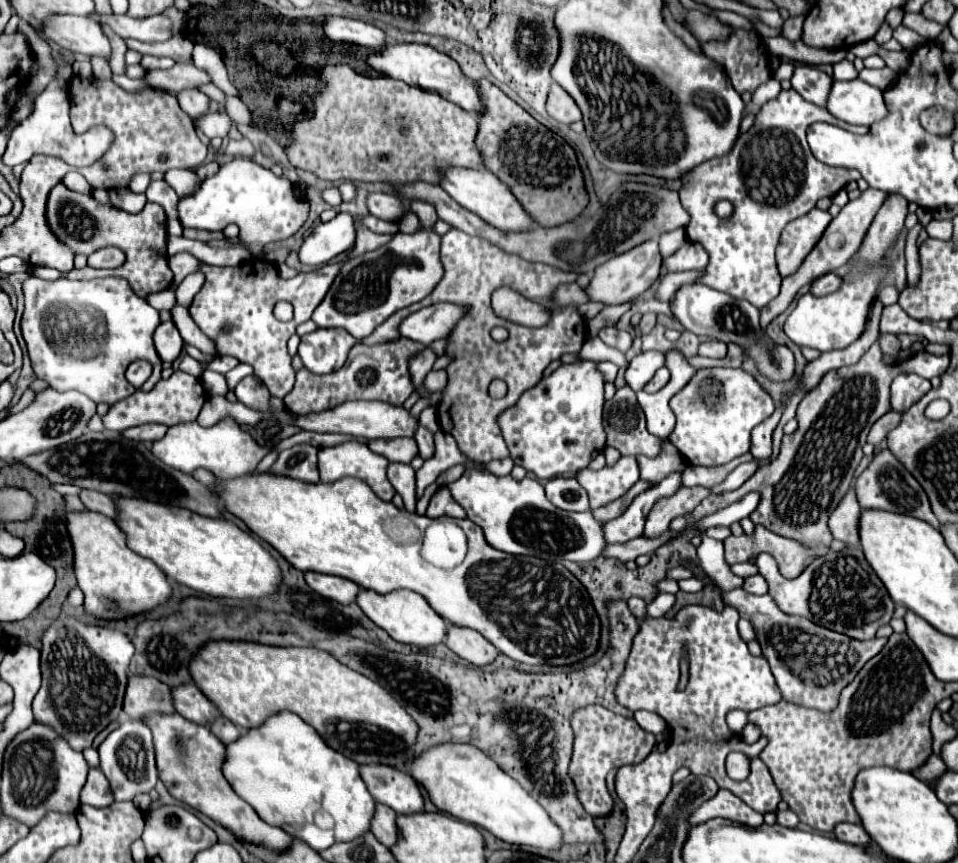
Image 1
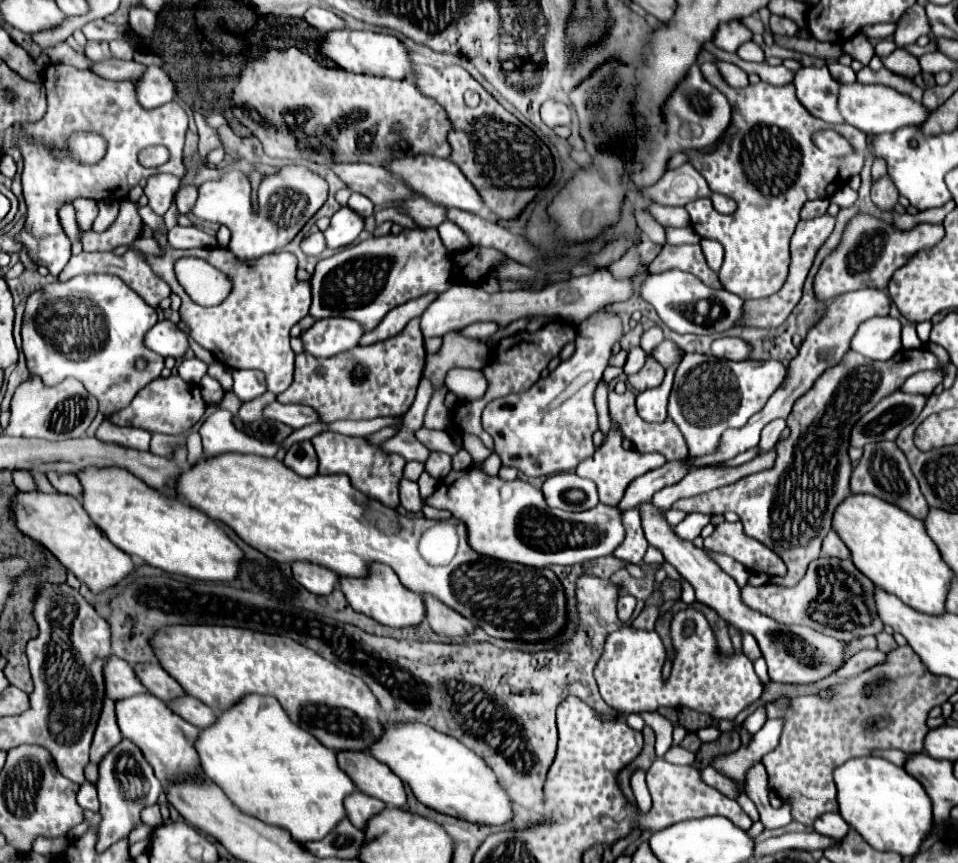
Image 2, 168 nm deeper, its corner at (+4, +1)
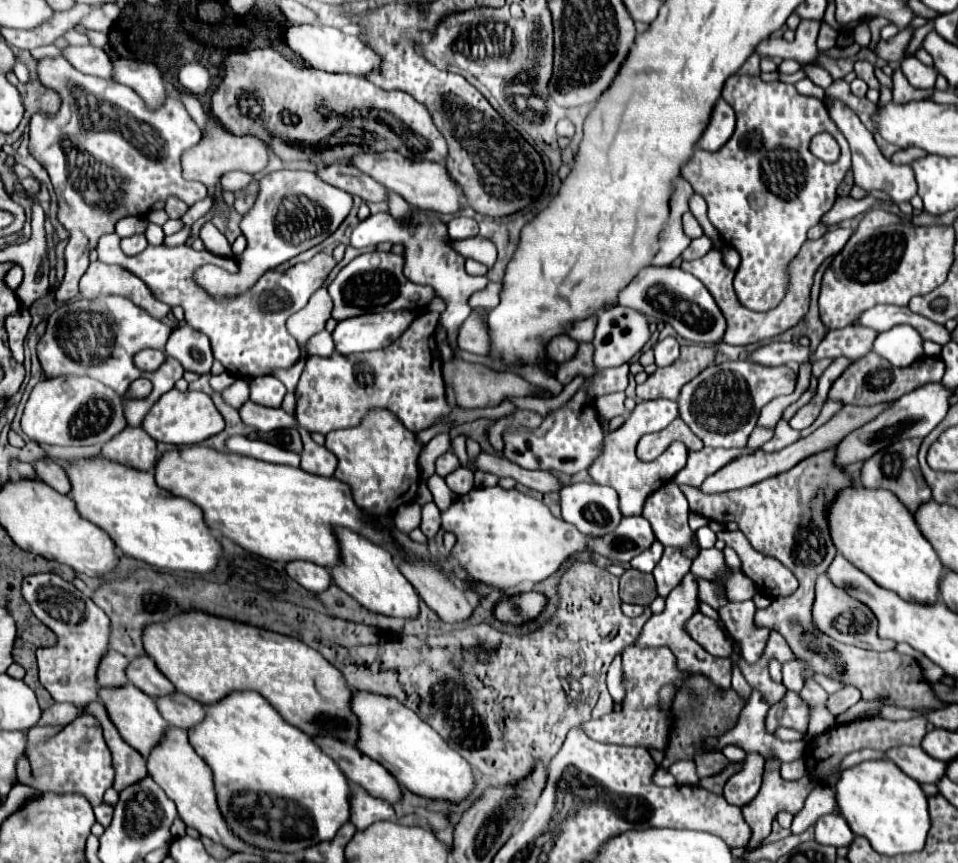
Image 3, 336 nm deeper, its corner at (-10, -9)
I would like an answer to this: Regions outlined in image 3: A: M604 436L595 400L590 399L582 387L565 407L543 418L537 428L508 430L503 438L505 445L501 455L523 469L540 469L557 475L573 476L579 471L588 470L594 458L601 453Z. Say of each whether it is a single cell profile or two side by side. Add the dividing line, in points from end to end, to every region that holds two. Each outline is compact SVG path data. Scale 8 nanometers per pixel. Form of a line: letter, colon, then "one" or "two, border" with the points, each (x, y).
A: one

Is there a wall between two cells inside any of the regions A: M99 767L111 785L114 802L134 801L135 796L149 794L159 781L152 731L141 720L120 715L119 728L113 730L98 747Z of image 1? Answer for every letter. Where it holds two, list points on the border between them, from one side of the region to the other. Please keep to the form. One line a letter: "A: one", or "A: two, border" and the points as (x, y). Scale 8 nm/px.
A: one

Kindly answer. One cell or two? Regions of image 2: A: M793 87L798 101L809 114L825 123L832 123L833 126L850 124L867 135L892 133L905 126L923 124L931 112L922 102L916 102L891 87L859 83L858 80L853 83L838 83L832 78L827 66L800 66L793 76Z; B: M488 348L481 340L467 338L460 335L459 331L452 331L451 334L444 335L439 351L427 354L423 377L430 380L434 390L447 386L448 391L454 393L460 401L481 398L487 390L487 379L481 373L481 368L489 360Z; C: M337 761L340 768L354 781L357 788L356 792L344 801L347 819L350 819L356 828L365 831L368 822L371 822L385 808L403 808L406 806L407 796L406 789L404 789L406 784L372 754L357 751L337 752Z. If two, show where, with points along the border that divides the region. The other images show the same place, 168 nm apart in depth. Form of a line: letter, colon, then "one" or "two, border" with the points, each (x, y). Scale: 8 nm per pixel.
A: two, border (840, 83), (836, 92), (836, 106), (845, 122)
B: two, border (480, 370), (469, 367), (454, 367), (444, 375), (445, 385)
C: two, border (356, 790), (361, 790), (365, 794), (379, 798), (387, 807)

